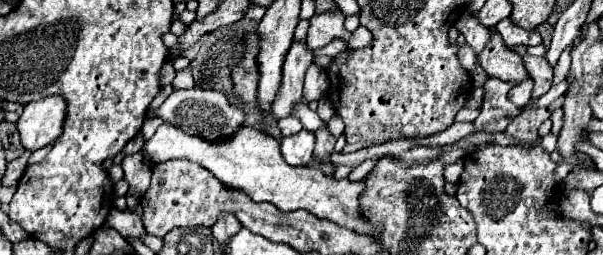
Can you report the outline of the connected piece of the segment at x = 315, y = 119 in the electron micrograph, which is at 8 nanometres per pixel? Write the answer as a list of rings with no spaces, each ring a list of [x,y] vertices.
[[[302,100],[302,106],[298,106],[298,118],[300,118],[302,126],[306,130],[310,130],[310,132],[316,132],[318,128],[324,128],[326,126],[326,122],[320,120],[320,116],[316,112],[312,112],[304,100]]]

